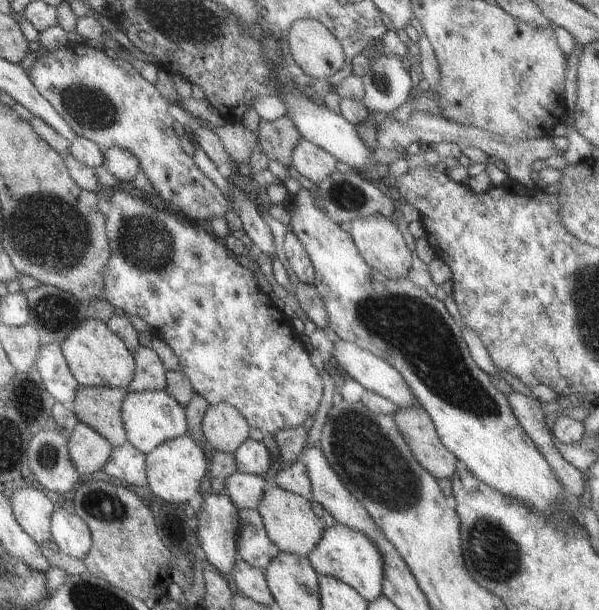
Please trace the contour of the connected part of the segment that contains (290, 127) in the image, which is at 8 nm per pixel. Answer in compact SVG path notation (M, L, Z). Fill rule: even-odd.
M289 115L273 121L261 119L256 136L260 149L269 159L280 161L286 167L290 166L290 155L301 136L298 129L295 129L294 123L290 121Z

